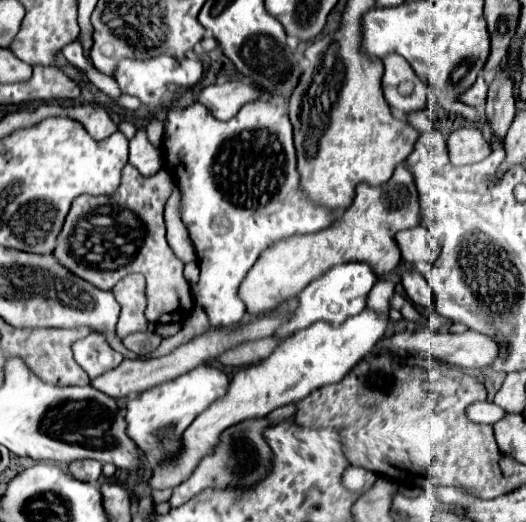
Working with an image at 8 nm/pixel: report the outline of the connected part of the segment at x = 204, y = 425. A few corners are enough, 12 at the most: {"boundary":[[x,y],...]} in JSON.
{"boundary":[[364,308],[314,322],[186,428],[182,452],[154,468],[174,488],[218,434],[338,382],[384,338],[388,316]]}

